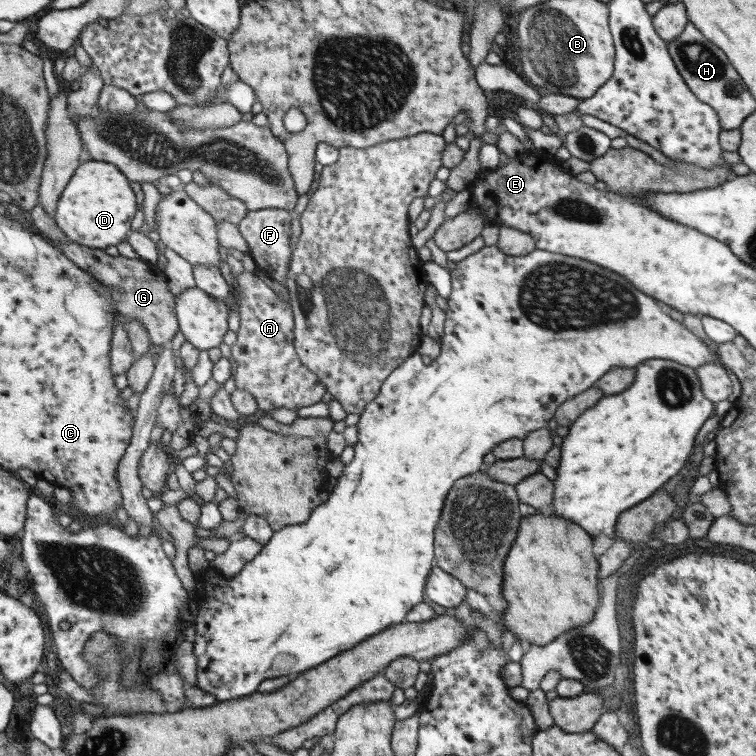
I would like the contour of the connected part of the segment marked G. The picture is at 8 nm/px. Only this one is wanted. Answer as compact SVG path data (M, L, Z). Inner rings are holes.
M72 240L67 245L58 243L58 248L78 268L91 274L108 291L110 299L115 302L117 312L128 319L135 318L141 322L148 333L152 346L170 344L179 330L176 316L176 301L174 294L168 289L167 280L158 276L154 270L140 258L131 259L122 255L108 255L105 249L90 248Z

